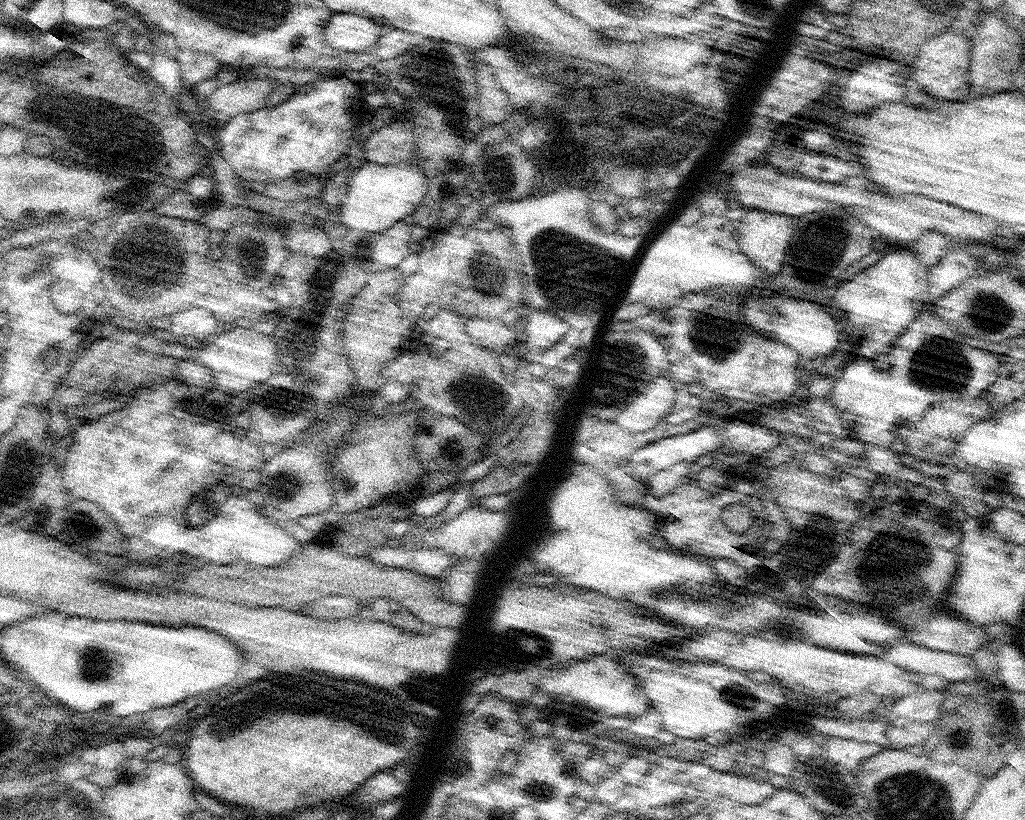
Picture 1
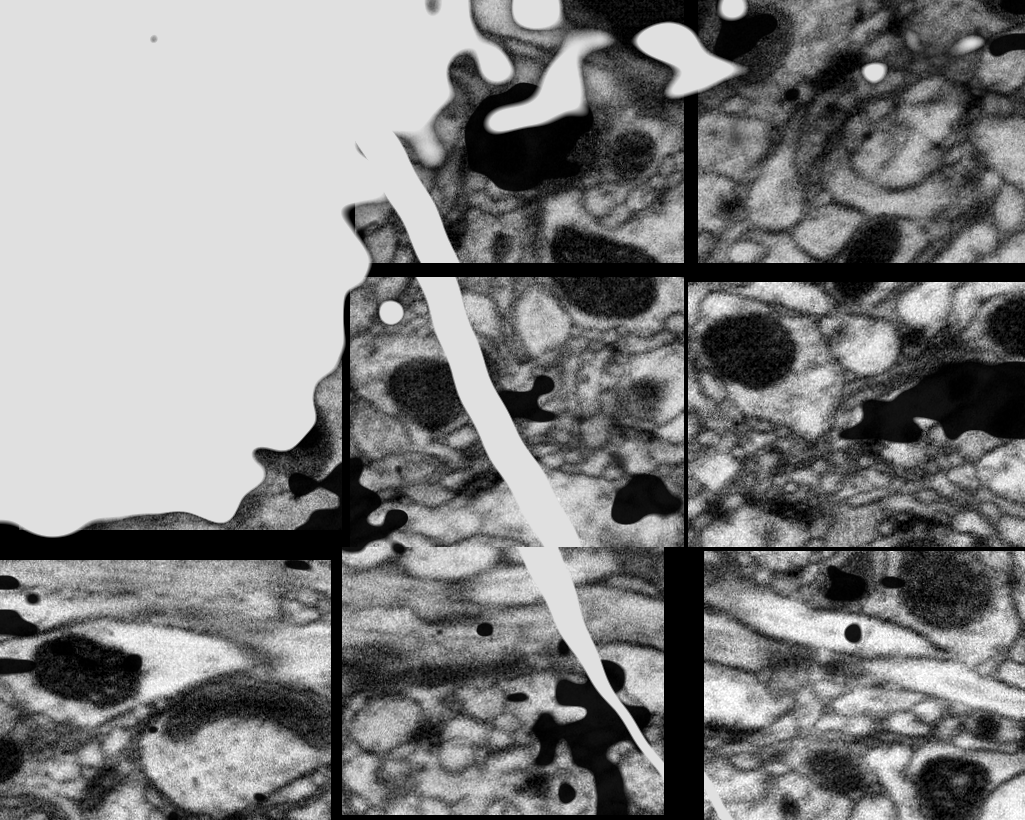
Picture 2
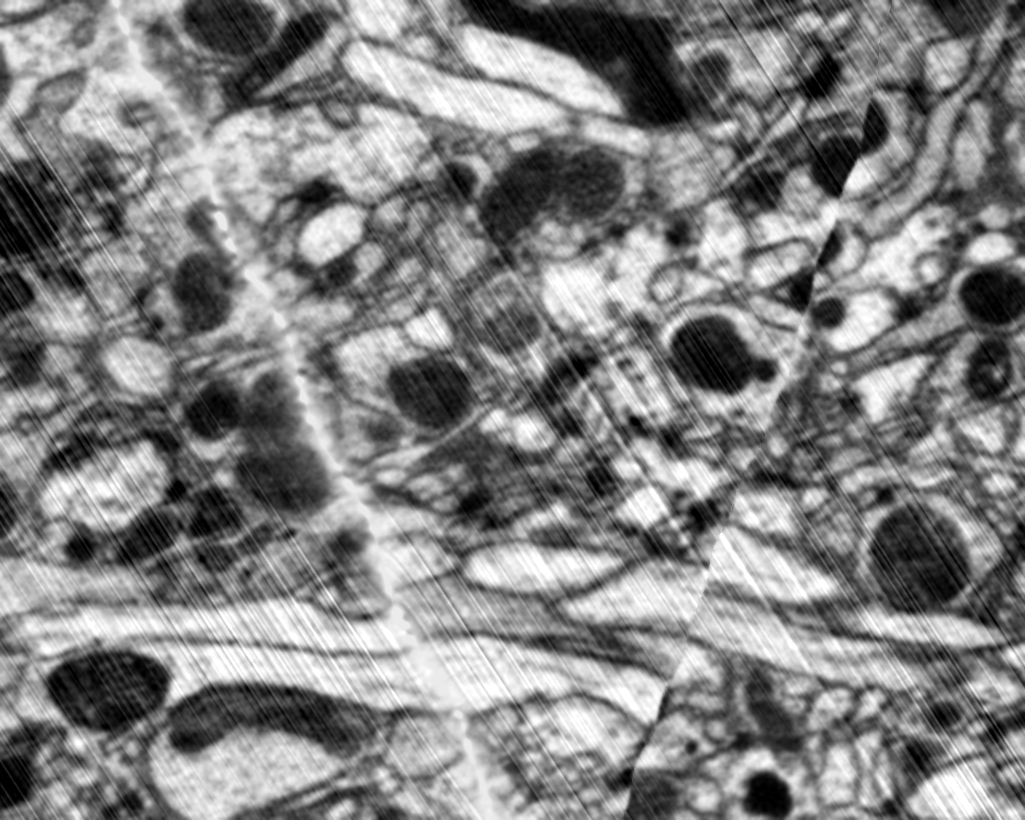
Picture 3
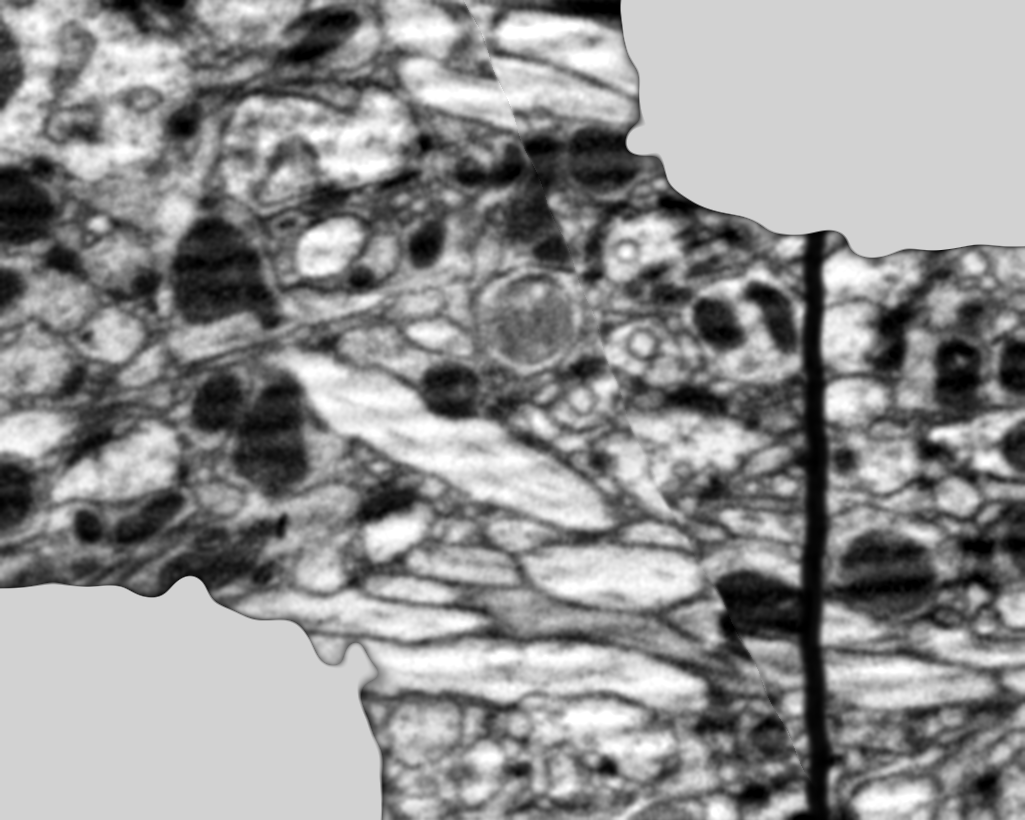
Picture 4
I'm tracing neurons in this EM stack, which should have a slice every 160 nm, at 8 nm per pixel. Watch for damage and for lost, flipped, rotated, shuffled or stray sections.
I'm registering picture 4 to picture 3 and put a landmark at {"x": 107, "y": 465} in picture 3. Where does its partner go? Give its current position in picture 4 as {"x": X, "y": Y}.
{"x": 120, "y": 449}

